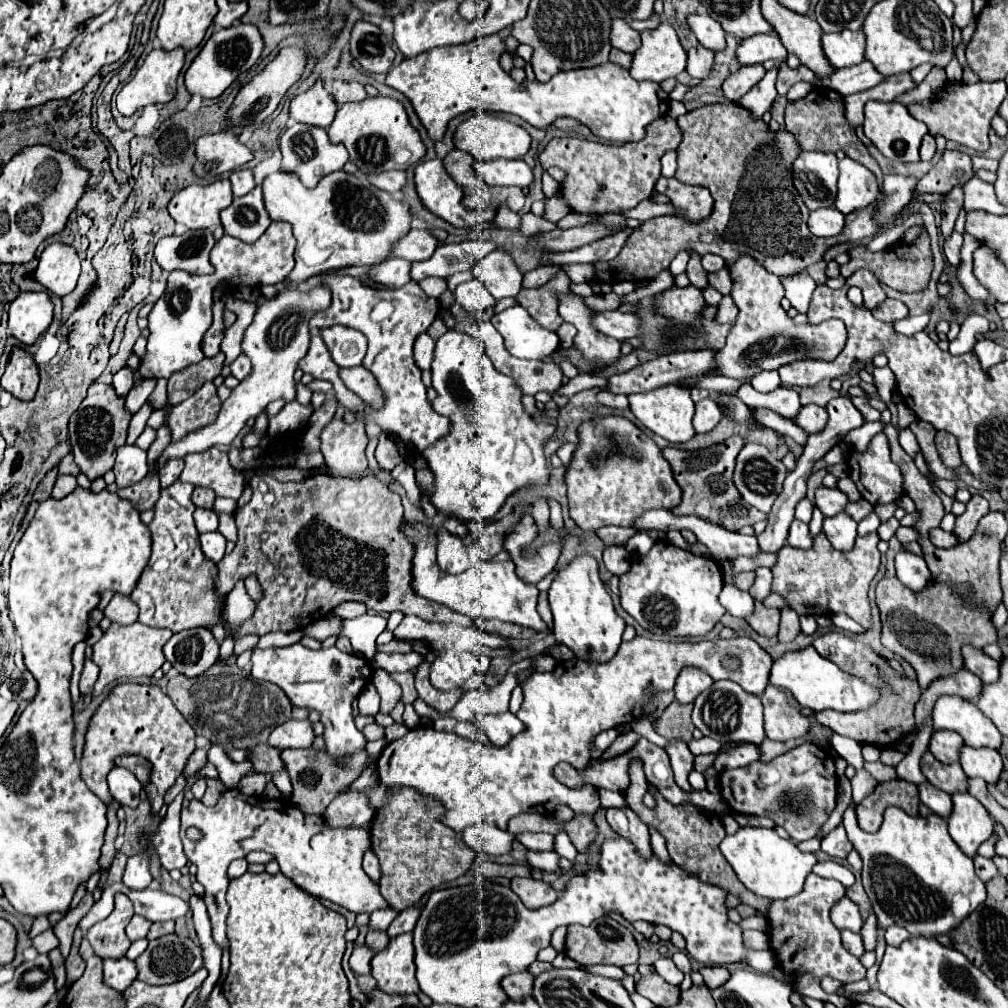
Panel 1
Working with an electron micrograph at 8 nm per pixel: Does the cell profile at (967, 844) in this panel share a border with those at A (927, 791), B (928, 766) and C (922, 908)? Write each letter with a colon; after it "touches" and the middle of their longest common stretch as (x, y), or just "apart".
A: touches (952, 806)
B: touches (960, 792)
C: touches (956, 843)

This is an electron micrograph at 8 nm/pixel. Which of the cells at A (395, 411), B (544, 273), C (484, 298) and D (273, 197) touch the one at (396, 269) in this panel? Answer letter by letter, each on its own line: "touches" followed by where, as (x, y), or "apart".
A: touches (391, 287)
B: apart
C: apart
D: touches (383, 260)

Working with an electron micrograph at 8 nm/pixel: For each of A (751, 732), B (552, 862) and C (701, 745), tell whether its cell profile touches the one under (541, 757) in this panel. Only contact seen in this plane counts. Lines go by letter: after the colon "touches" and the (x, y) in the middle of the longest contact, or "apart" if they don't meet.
A: touches (740, 686)
B: apart
C: apart

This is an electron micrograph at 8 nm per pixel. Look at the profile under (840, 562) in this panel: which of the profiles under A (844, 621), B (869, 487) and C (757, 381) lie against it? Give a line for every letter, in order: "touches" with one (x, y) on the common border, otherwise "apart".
A: touches (850, 617)
B: apart
C: apart

